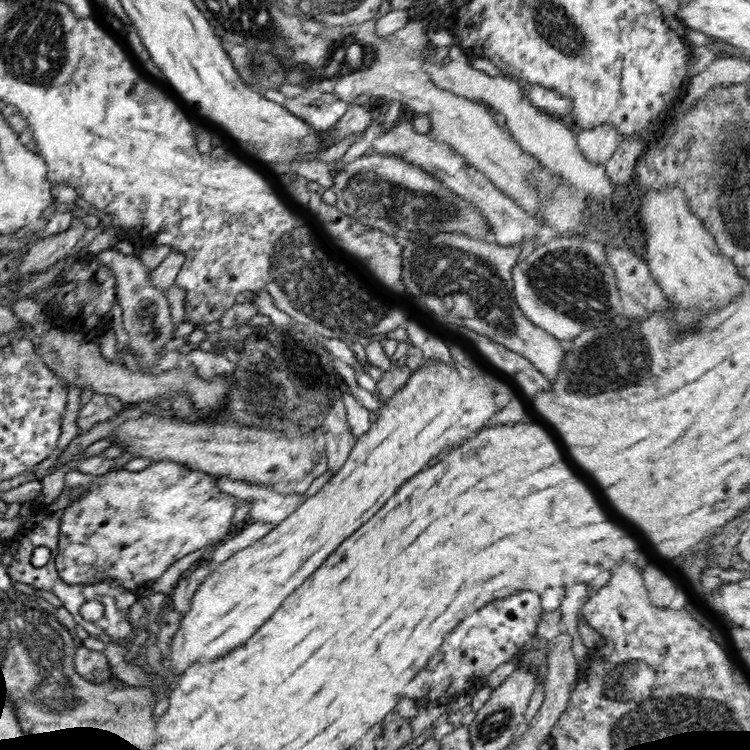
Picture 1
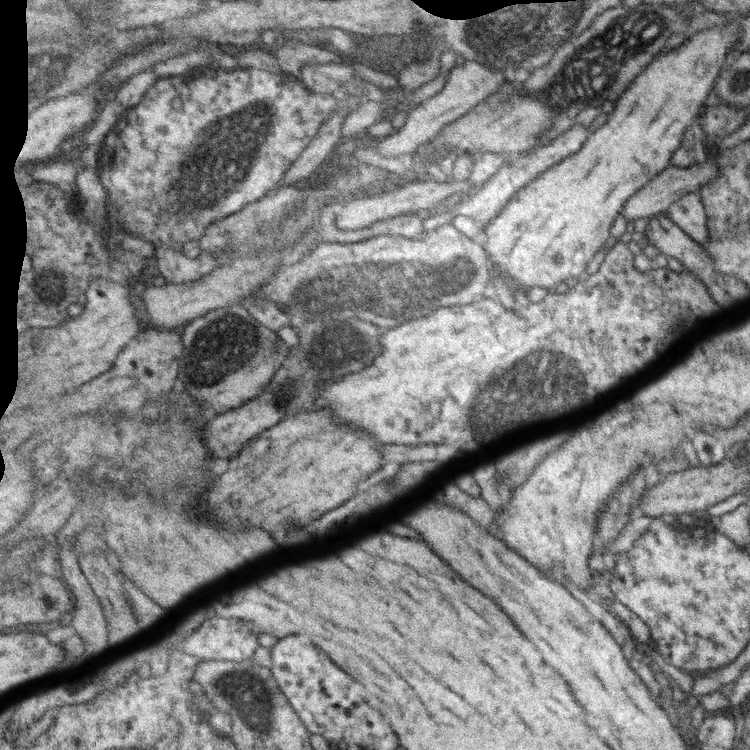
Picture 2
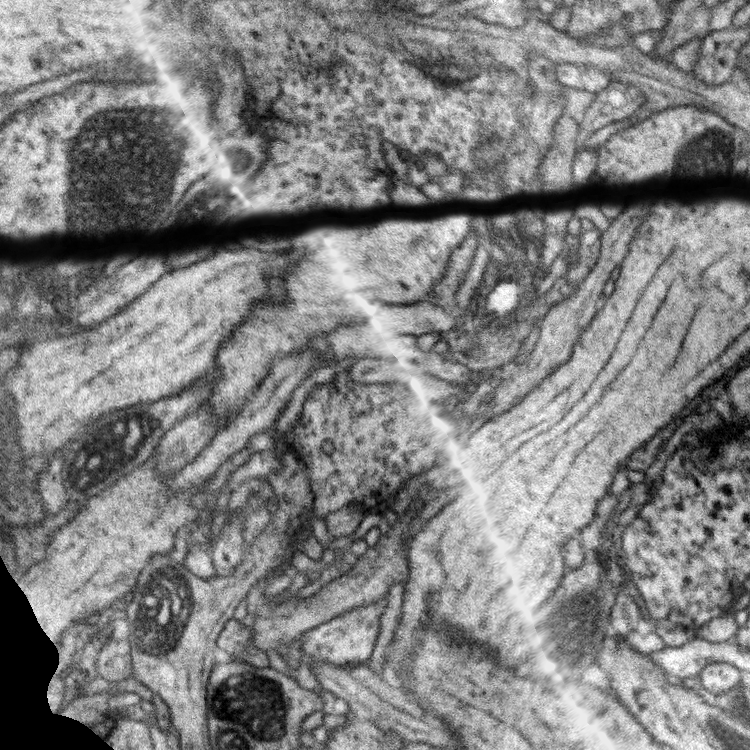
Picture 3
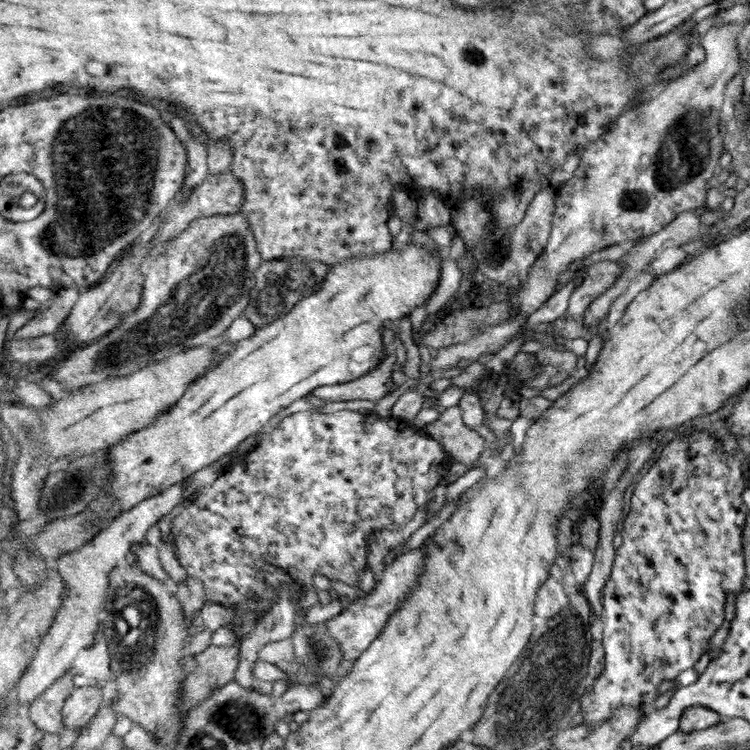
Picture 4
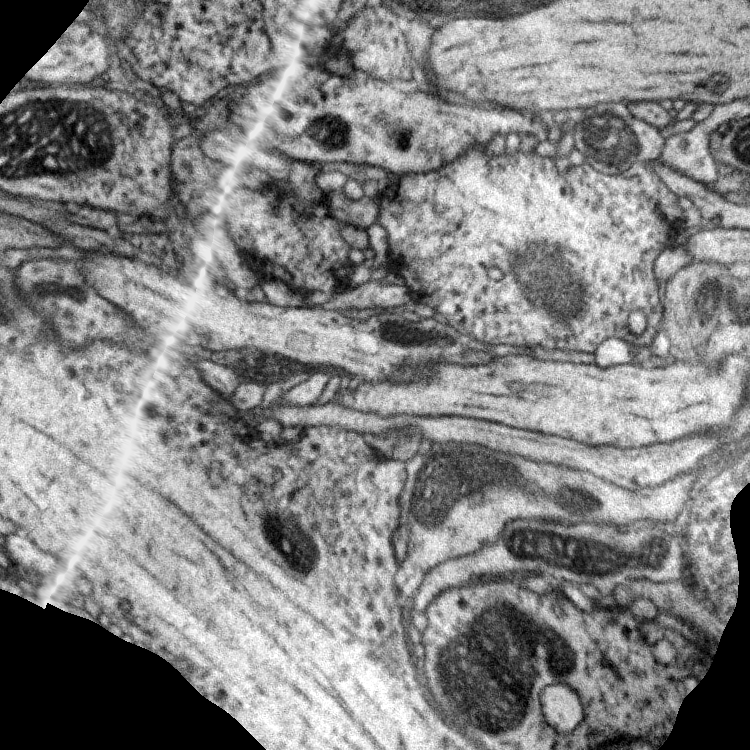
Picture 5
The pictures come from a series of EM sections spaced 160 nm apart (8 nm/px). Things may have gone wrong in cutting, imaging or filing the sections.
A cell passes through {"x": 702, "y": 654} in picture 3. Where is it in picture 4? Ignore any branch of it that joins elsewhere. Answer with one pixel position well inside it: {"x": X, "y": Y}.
{"x": 603, "y": 742}

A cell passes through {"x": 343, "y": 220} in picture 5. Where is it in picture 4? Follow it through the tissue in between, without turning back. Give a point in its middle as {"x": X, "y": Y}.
{"x": 466, "y": 445}

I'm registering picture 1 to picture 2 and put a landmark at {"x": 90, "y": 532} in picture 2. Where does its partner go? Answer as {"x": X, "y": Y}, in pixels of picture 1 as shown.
{"x": 717, "y": 490}

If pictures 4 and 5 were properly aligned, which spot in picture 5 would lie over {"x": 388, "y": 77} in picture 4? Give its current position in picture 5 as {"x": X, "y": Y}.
{"x": 203, "y": 540}

